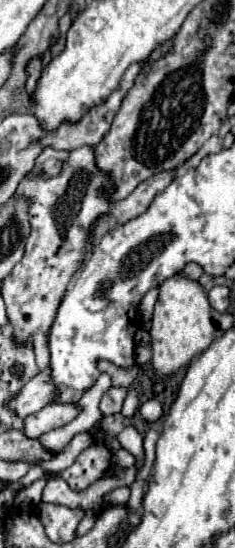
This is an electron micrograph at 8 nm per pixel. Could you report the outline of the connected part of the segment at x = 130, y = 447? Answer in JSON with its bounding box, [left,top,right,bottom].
[117,427,145,469]

